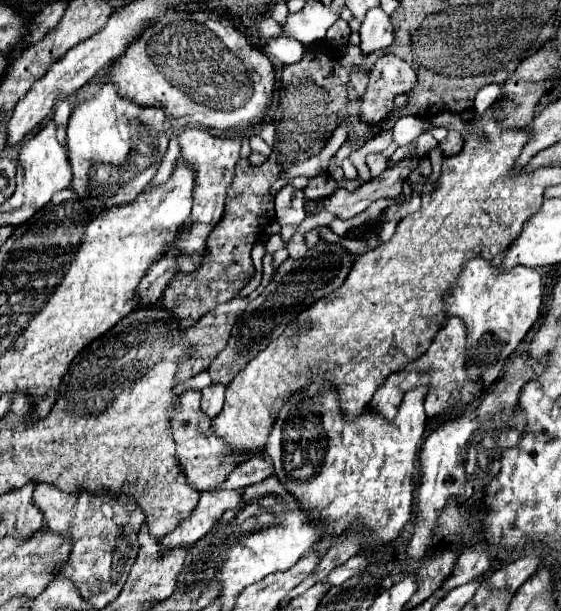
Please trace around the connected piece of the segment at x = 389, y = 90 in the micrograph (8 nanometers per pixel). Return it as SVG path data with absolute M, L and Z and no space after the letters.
M386 55L378 63L372 67L366 95L360 99L360 119L370 125L376 125L390 113L392 99L398 93L408 93L416 85L416 73L406 61Z

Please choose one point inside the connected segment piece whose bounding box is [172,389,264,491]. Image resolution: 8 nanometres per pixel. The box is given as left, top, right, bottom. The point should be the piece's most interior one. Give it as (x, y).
(207, 462)

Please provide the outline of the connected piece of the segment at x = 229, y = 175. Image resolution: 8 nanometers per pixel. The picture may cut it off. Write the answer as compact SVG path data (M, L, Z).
M192 127L192 129L184 129L178 137L180 147L182 147L182 157L194 165L196 169L196 189L194 189L194 207L192 207L192 215L188 217L188 221L184 223L182 231L180 231L180 239L184 241L192 241L190 243L190 255L180 255L180 265L178 271L192 271L200 265L200 253L204 251L204 241L208 237L208 233L220 223L222 213L224 213L224 205L226 205L226 191L232 185L234 179L234 167L240 161L240 147L242 147L242 139L240 137L214 137L210 133L206 133L204 129Z

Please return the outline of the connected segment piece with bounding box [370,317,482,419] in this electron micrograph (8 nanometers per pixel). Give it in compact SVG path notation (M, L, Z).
M456 317L448 319L446 325L436 333L436 337L432 339L432 345L428 347L428 351L424 355L420 355L418 359L408 363L408 367L400 369L398 373L388 375L386 381L374 393L370 407L380 411L386 419L392 419L396 415L396 409L398 409L404 393L418 385L428 385L428 395L424 401L428 417L436 417L436 415L444 415L444 413L452 415L458 405L462 405L462 403L468 405L474 397L480 395L482 385L468 379L468 371L466 371L466 327L464 327L462 319L456 319Z

